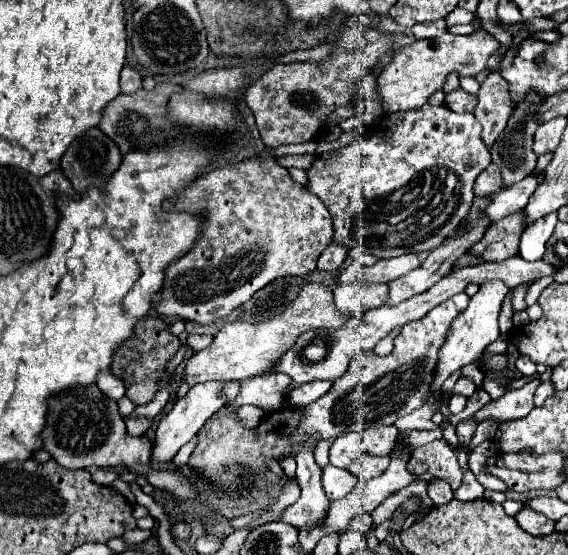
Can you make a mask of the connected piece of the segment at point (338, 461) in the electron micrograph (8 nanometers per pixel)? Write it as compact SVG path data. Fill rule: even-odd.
M349 432L335 438L329 448L329 460L337 468L349 468L363 454L367 454L367 450L363 448L361 434L357 432Z

